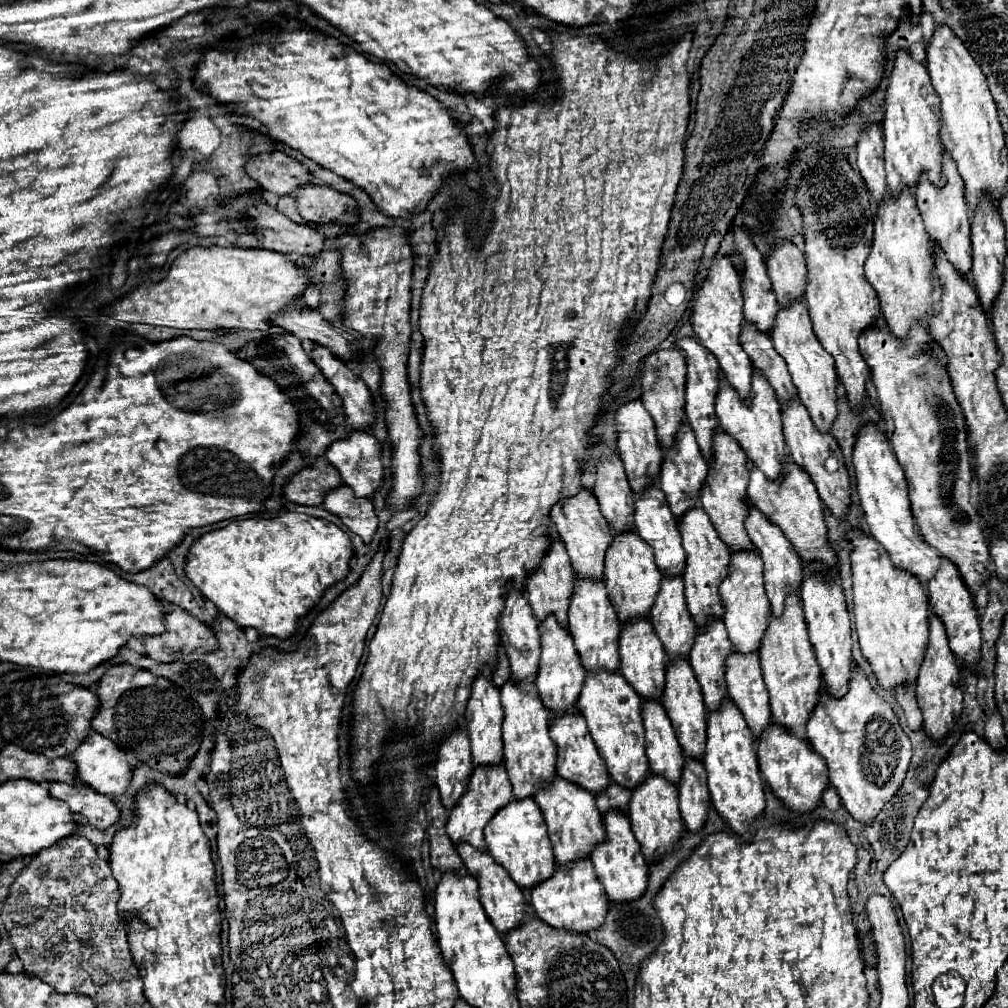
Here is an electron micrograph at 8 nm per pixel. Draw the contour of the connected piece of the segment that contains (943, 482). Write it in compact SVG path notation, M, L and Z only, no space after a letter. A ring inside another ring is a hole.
M920 321L912 325L904 339L894 337L886 325L870 325L862 331L858 345L880 399L886 435L906 475L916 527L924 541L958 567L962 579L974 593L990 577L990 555L978 511L968 497L972 479L968 433L948 375L948 357Z

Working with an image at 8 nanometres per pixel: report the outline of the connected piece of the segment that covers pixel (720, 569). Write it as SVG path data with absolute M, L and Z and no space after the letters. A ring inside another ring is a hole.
M692 505L680 517L678 531L682 535L682 547L686 551L686 569L684 569L682 579L686 585L688 611L692 613L696 625L698 625L698 621L702 621L702 617L706 617L706 613L718 613L718 617L722 617L722 603L720 603L720 595L718 595L718 585L728 573L728 565L730 565L728 545L718 537L706 511L696 505Z

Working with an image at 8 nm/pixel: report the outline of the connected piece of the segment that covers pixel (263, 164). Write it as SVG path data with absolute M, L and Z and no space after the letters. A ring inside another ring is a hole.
M282 151L252 155L246 163L246 173L260 185L262 191L288 195L298 185L310 181L308 169Z

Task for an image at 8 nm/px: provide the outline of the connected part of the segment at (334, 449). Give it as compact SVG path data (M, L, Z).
M362 429L348 431L344 439L334 441L326 451L326 459L338 469L342 481L354 489L356 497L370 497L382 485L384 469L380 463L380 443L376 441L374 435Z

